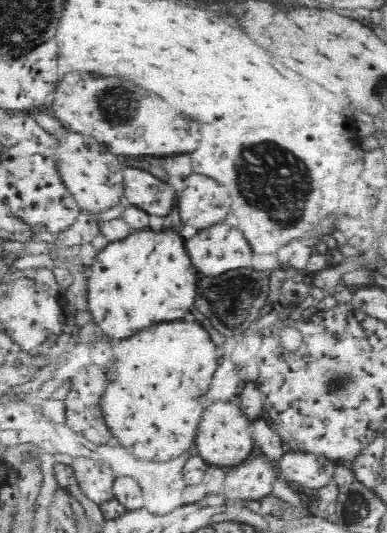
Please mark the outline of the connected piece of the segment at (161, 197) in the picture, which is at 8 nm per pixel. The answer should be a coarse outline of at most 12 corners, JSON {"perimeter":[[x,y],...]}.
{"perimeter":[[142,166],[124,169],[125,203],[178,211],[178,184]]}

